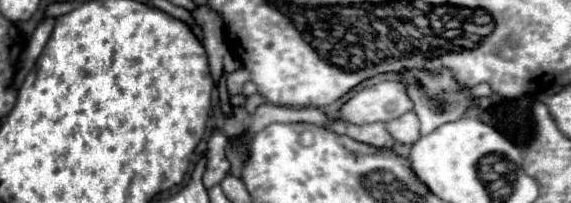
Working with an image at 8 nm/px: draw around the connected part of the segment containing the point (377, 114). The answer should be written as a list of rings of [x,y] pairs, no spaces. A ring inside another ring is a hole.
[[[383,81],[379,85],[357,91],[341,107],[341,119],[351,119],[351,123],[375,123],[375,121],[385,123],[395,117],[401,117],[403,113],[407,113],[411,109],[413,109],[413,101],[407,95],[407,83],[405,81]]]

